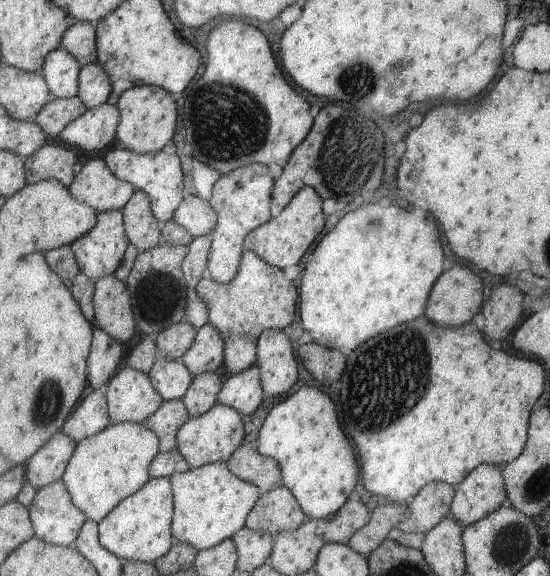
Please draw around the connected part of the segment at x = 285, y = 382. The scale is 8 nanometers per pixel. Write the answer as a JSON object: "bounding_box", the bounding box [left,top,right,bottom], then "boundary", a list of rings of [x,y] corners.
{"bounding_box":[255,329,298,397],"boundary":[[[264,329],[255,344],[255,365],[259,368],[264,397],[284,394],[298,378],[296,358],[287,335],[278,329]]]}

